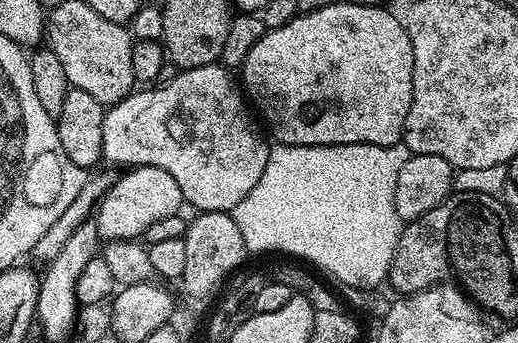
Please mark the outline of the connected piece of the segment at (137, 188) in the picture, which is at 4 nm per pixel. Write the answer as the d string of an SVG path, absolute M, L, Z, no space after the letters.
M140 166L127 168L122 178L115 180L96 206L98 236L106 241L138 239L142 233L156 223L156 219L179 212L184 200L180 187L172 175L160 167Z

